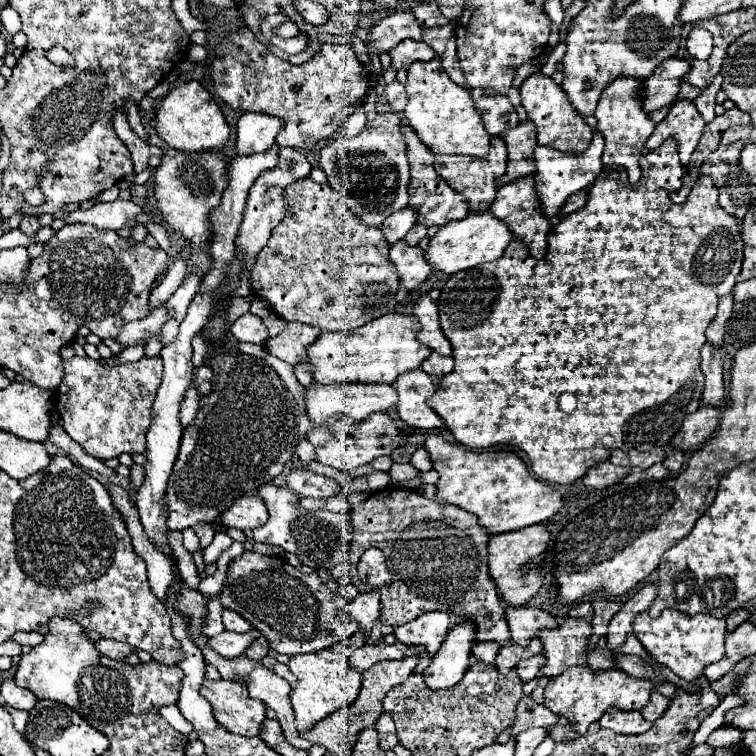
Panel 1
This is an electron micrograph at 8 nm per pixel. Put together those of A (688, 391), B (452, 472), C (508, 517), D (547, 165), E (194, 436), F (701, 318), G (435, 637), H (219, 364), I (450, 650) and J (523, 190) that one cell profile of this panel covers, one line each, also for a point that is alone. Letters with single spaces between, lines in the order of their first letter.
A F
B C
D
E H
G
I
J

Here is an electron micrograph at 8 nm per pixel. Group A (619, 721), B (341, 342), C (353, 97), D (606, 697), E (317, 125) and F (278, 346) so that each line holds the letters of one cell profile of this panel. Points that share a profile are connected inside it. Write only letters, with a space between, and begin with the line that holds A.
A
B
C E
D
F

